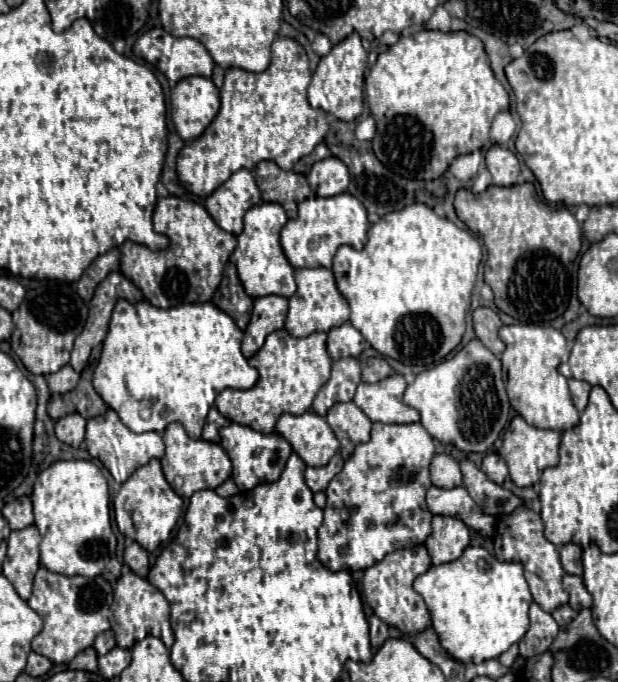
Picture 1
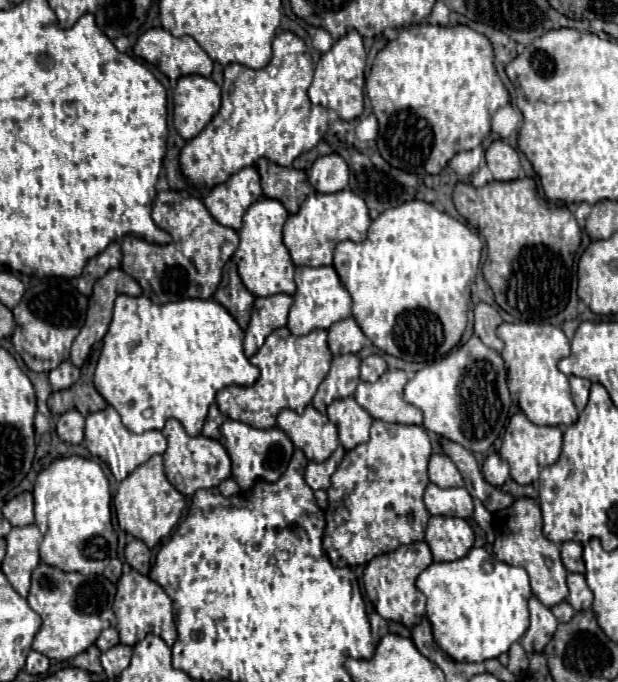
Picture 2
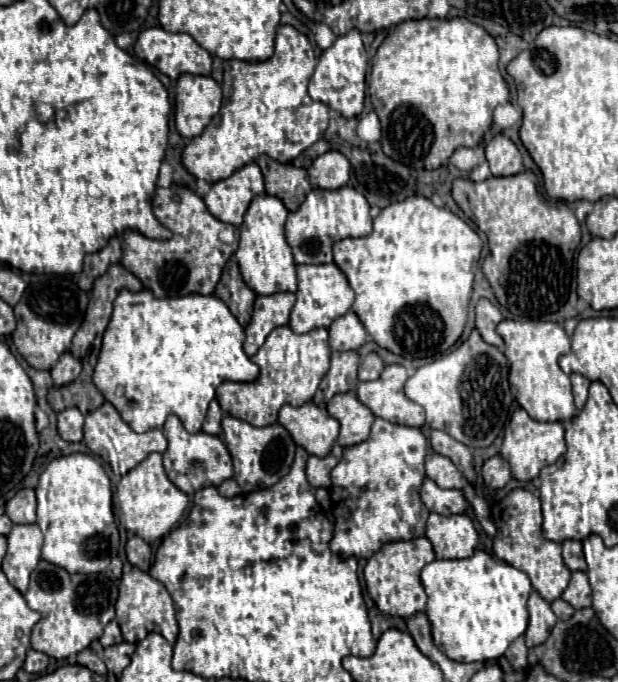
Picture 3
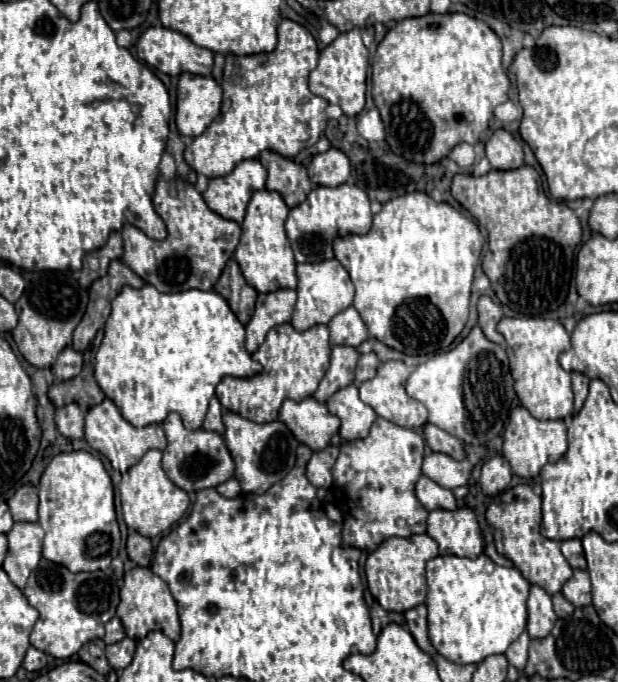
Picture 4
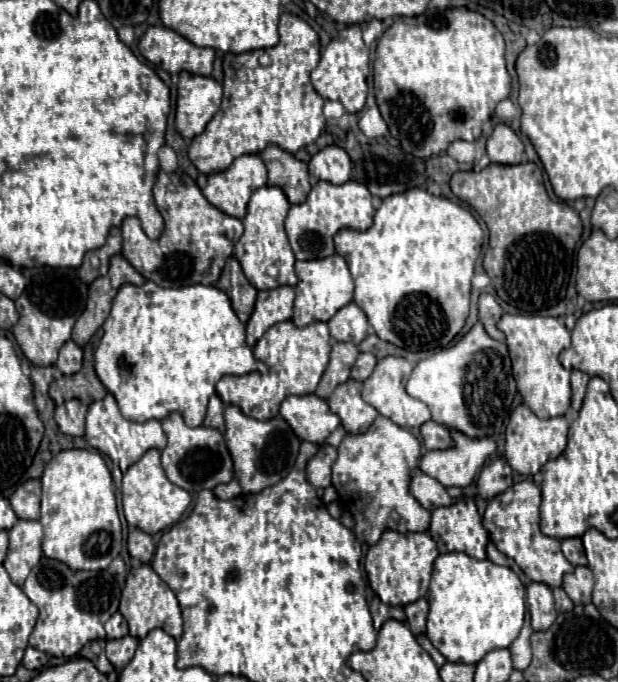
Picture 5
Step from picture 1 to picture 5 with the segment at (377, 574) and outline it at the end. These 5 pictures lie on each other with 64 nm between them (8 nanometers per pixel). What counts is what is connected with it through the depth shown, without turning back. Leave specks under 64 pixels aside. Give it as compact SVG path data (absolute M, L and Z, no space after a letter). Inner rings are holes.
M386 528L382 538L368 548L364 568L368 574L368 582L372 590L380 596L384 604L390 606L406 606L412 600L418 600L428 594L428 584L432 576L434 560L438 558L436 542L426 532L396 532Z

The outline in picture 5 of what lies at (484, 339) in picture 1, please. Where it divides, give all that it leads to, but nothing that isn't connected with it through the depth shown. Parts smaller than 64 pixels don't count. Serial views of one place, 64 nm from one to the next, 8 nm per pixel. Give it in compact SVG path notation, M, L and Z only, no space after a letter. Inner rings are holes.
M480 294L478 310L480 310L480 322L484 324L488 336L492 336L494 340L504 342L504 334L496 328L496 322L498 322L500 316L502 316L502 308L500 308L500 304L494 300L494 296L492 296L492 294Z

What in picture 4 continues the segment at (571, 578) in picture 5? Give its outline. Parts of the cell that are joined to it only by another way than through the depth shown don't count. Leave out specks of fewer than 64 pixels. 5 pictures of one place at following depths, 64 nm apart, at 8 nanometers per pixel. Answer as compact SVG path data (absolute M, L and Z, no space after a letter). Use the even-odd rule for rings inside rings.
M574 570L572 578L562 586L562 594L574 606L588 606L590 600L590 574L588 570Z

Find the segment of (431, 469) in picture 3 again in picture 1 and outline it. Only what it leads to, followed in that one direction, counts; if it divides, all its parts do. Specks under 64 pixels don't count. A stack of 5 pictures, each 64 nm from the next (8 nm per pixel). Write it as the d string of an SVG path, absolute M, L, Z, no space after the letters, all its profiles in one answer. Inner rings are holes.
M436 454L430 464L432 484L438 488L456 488L462 486L462 472L458 462L452 456Z

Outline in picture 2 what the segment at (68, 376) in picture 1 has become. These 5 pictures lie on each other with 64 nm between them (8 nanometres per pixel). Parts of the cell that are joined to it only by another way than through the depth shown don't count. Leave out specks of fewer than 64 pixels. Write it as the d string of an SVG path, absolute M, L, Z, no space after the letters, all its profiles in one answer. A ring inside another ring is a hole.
M64 360L58 368L54 368L50 372L50 384L52 384L52 390L58 392L58 390L66 390L70 388L80 376L80 368L74 366L70 360Z

